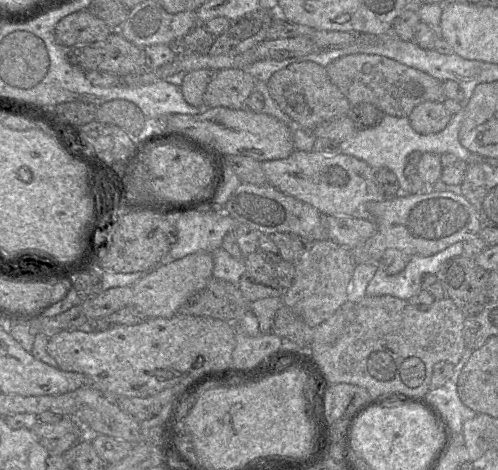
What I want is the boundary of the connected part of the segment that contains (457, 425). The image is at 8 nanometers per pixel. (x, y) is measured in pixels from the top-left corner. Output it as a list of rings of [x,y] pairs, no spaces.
[[[466,348],[460,361],[455,365],[452,377],[440,388],[426,394],[427,401],[434,406],[447,420],[450,428],[461,434],[465,421],[474,418],[477,413],[464,405],[459,398],[457,383],[462,369],[473,354]]]

